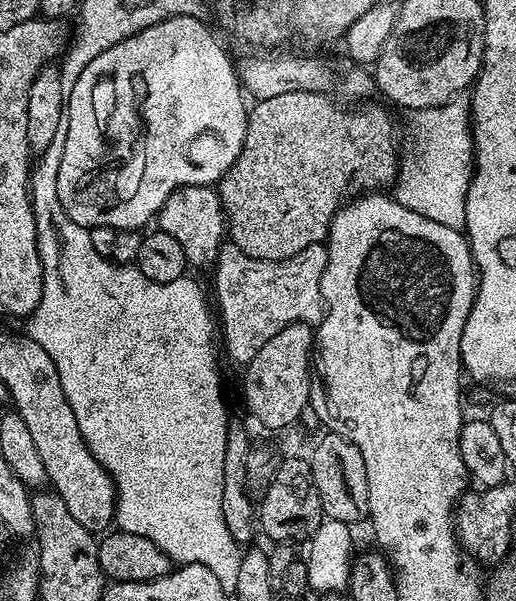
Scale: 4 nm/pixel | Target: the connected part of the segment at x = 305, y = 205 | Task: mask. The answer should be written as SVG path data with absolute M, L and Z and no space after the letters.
M287 92L277 94L274 98L256 100L248 109L248 125L246 126L246 138L242 142L242 150L238 158L226 170L226 174L218 181L218 191L220 193L220 205L224 211L224 222L226 225L227 239L238 250L242 250L250 258L259 260L274 260L285 262L291 256L296 256L299 252L307 250L311 244L323 245L328 239L328 232L332 228L334 214L340 209L342 201L345 199L344 191L351 186L352 180L361 180L368 190L384 190L393 183L398 171L398 148L396 152L396 124L392 121L392 116L384 108L375 108L370 104L365 109L343 108L340 104L335 104L331 95L323 92Z

